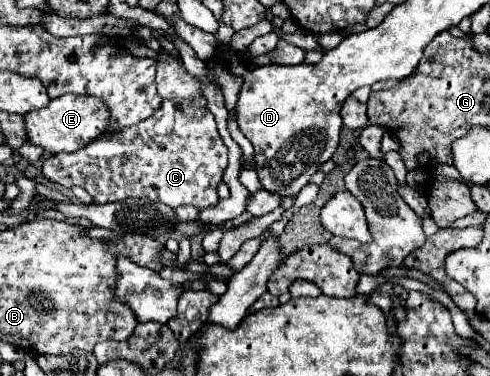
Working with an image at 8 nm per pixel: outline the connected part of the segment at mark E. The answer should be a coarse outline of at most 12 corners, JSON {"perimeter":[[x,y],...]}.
{"perimeter":[[59,96],[25,116],[29,142],[75,152],[107,132],[109,108]]}

